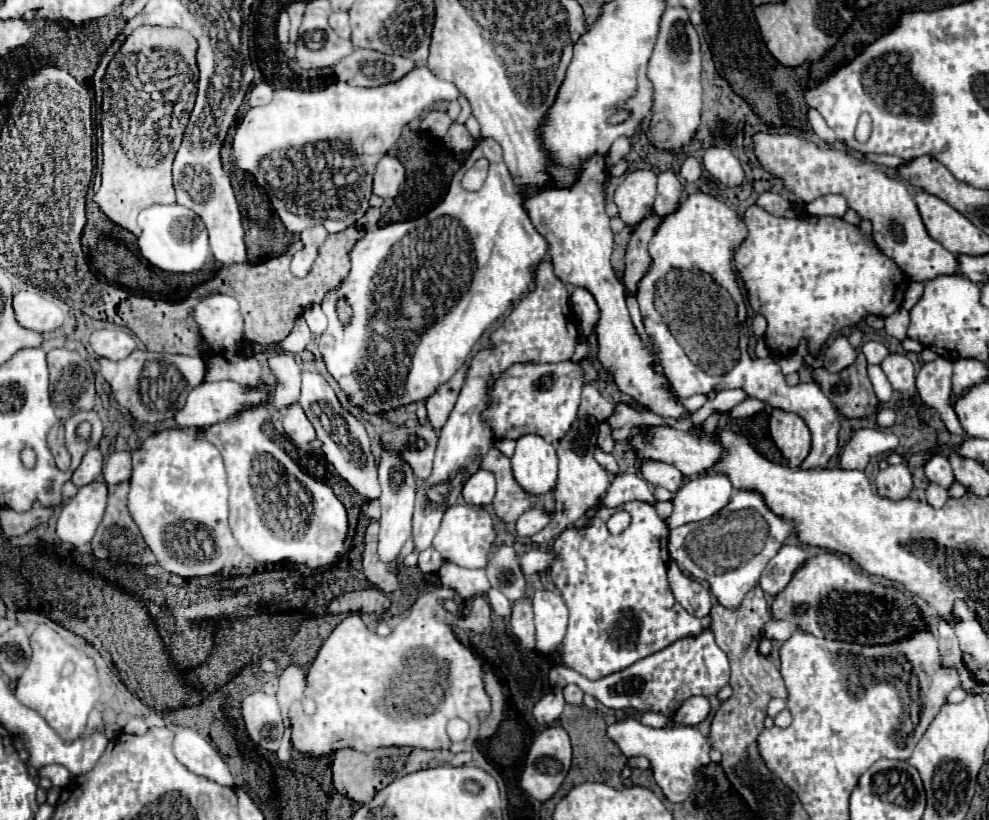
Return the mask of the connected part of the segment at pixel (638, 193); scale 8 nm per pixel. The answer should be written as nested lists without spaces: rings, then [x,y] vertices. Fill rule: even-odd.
[[[648,169],[630,171],[614,191],[614,203],[624,223],[640,223],[650,211],[656,197],[656,175]]]

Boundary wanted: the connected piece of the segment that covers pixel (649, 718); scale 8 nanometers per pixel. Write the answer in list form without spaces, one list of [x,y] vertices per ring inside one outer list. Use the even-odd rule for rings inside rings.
[[[646,711],[644,715],[642,715],[642,719],[640,719],[646,727],[652,727],[652,729],[658,729],[658,727],[664,727],[666,725],[666,721],[668,721],[668,717],[664,717],[664,715],[660,715],[660,713],[652,713],[652,711]]]

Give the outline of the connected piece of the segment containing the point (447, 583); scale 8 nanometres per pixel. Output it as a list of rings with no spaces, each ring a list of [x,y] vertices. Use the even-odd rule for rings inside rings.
[[[446,561],[438,573],[444,587],[456,589],[466,599],[474,595],[484,595],[490,589],[484,569],[464,569]]]

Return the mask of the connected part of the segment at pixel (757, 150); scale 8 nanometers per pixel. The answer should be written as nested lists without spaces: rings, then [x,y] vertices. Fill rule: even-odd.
[[[756,133],[752,137],[754,155],[758,163],[778,177],[784,187],[804,203],[810,203],[822,195],[836,193],[854,209],[860,219],[872,223],[872,239],[888,255],[910,281],[930,281],[938,275],[956,273],[956,255],[936,243],[920,219],[918,207],[900,179],[888,177],[876,163],[868,163],[862,157],[848,153],[846,149],[820,147],[794,133]]]

